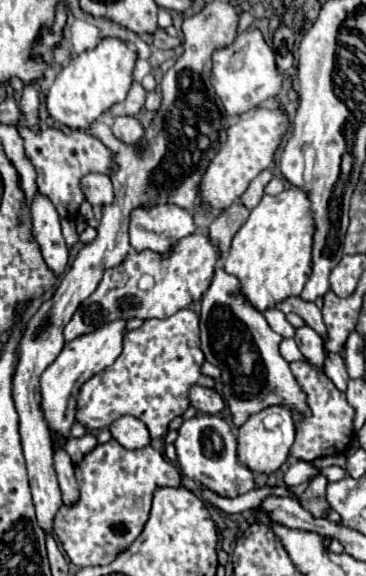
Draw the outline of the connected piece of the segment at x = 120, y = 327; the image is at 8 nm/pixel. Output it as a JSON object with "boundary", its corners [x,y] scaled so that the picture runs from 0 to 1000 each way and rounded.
{"boundary":[[[309,557],[292,561],[281,568],[270,568],[254,578],[221,582],[199,592],[189,592],[167,616],[117,644],[112,651],[112,714],[123,720],[128,741],[139,752],[150,755],[178,755],[178,762],[189,759],[194,738],[205,734],[205,714],[210,714],[210,679],[221,675],[221,668],[249,658],[254,651],[265,651],[270,644],[281,644],[287,637],[298,637],[336,606],[336,575],[342,575],[342,557]]]}

